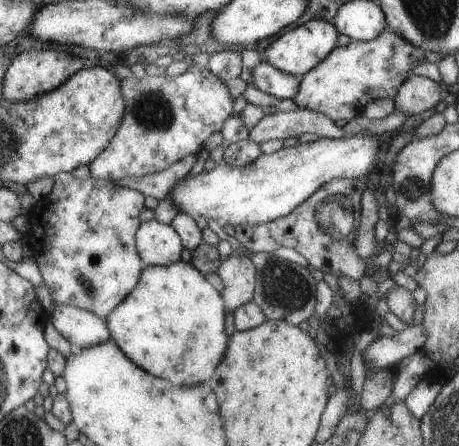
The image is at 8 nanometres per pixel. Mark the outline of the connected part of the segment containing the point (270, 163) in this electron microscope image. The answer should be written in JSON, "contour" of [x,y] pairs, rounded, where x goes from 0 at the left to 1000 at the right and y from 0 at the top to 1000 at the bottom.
{"contour":[[[782,298],[782,303],[771,300],[739,312],[697,309],[645,330],[612,332],[588,348],[571,345],[564,357],[538,372],[503,374],[484,363],[460,383],[440,383],[425,397],[410,395],[407,401],[399,401],[381,419],[373,442],[397,478],[416,482],[425,493],[442,487],[447,496],[462,491],[473,500],[499,500],[508,509],[529,504],[529,500],[547,507],[588,500],[597,491],[632,482],[634,473],[675,446],[678,437],[684,437],[721,401],[793,404],[804,388],[817,386],[828,327],[826,309],[826,303],[804,303],[804,298]]]}

